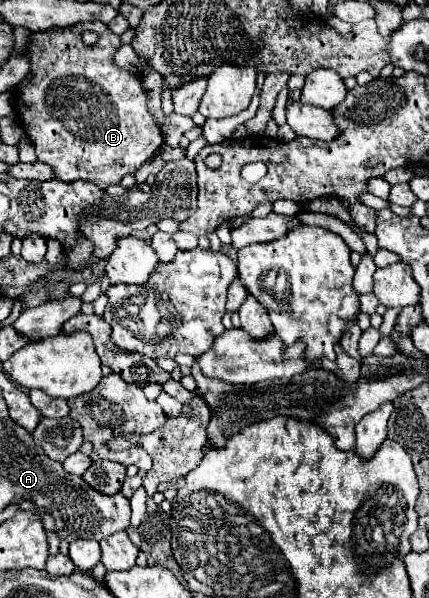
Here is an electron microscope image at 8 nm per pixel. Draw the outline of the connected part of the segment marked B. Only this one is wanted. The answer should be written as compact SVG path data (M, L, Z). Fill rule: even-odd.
M81 22L71 28L35 32L31 38L29 74L33 74L33 80L23 88L19 86L17 120L35 144L37 160L51 166L55 180L89 180L99 188L105 188L107 184L119 184L125 174L135 174L149 158L153 158L163 144L161 130L147 110L141 78L113 64L113 54L119 46L119 36L115 36L103 22ZM83 32L95 32L99 38L97 44L87 46L83 42Z

